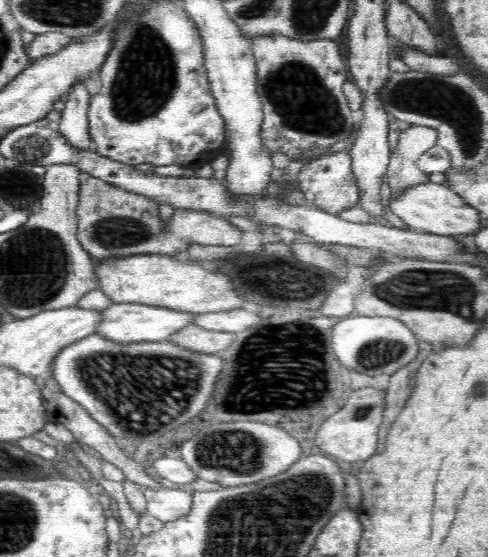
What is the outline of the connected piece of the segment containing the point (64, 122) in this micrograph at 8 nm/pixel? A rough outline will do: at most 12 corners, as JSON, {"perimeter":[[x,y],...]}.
{"perimeter":[[84,81],[68,91],[58,132],[78,149],[92,141],[88,131],[90,92]]}

